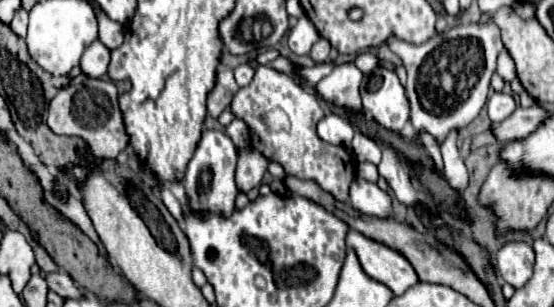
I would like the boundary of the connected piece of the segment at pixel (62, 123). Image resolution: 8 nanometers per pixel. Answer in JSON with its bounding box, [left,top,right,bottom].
[47,79,129,161]

